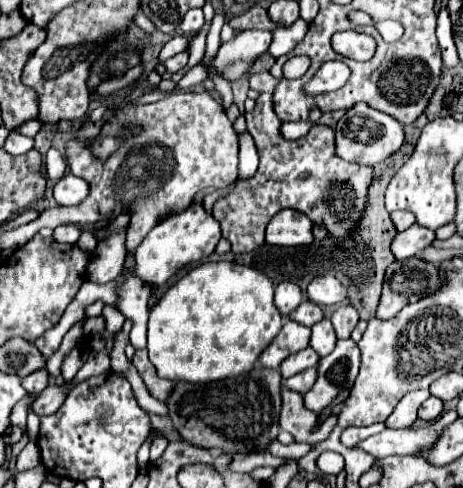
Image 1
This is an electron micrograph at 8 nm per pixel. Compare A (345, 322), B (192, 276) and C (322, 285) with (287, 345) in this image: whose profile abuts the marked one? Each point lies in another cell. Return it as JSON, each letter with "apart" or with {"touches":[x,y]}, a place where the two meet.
{"A":"apart","B":{"touches":[272,340]},"C":"apart"}

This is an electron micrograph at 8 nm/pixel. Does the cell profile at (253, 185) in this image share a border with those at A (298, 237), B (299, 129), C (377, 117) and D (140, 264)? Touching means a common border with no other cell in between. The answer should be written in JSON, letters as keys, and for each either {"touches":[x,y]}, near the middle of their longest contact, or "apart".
{"A":{"touches":[283,209]},"B":{"touches":[291,139]},"C":{"touches":[342,157]},"D":{"touches":[218,223]}}

